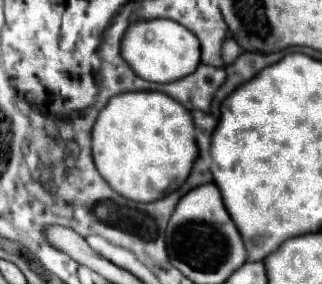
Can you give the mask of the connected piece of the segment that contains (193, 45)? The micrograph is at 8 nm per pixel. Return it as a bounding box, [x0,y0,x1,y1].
[122,19,200,83]

